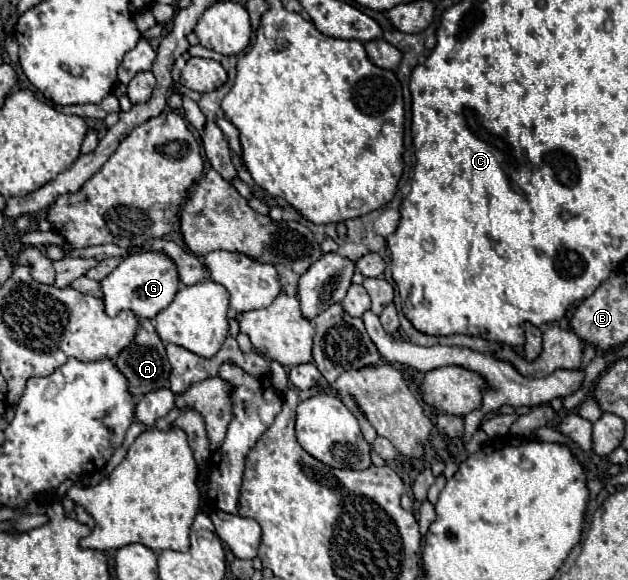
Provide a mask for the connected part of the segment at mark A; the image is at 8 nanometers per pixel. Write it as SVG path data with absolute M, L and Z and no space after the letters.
M142 320L138 324L138 330L136 330L132 344L126 346L118 354L118 358L114 360L114 366L126 376L128 392L134 398L140 398L140 396L154 392L154 390L160 390L160 388L170 388L170 380L168 380L170 364L168 364L168 358L166 358L166 352L164 352L164 342L158 338L150 320Z

